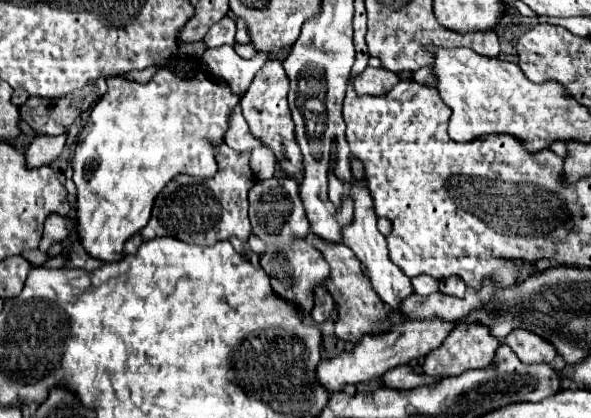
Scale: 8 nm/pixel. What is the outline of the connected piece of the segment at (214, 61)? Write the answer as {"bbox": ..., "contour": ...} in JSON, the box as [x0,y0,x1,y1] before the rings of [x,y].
{"bbox":[201,45,267,97],"contour":[[[221,45],[215,49],[207,49],[207,53],[201,59],[201,65],[205,73],[225,79],[229,83],[229,89],[243,97],[255,73],[267,59],[267,53],[259,53],[253,59],[241,59],[231,45]]]}

